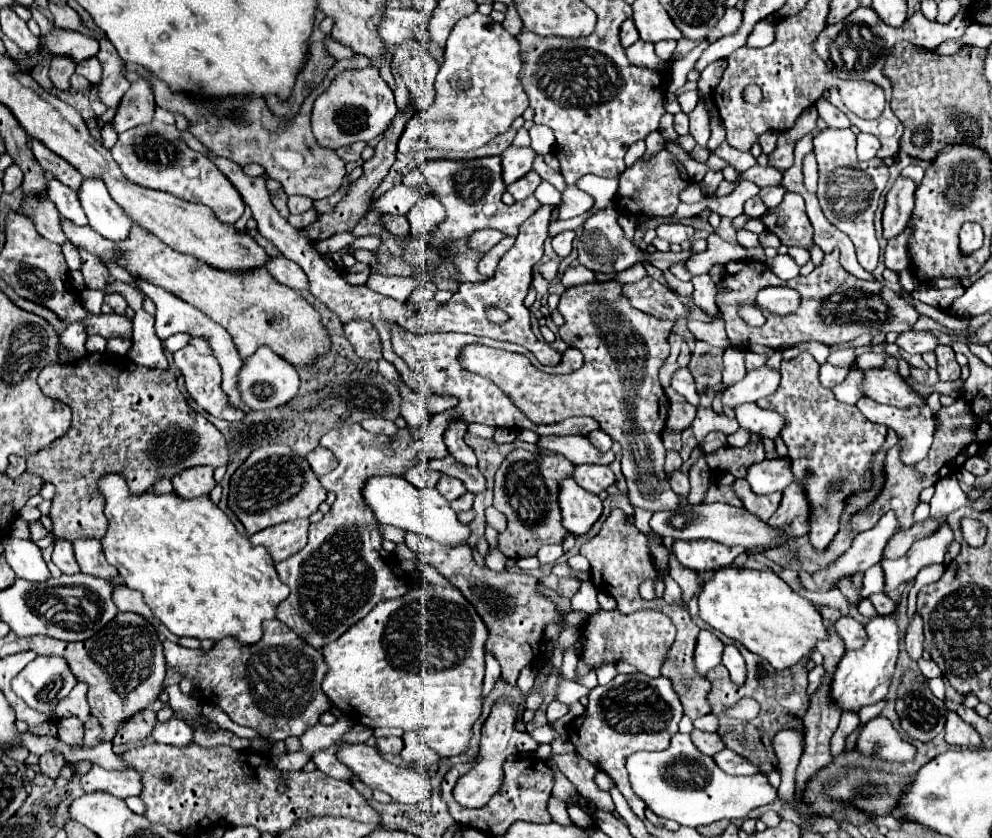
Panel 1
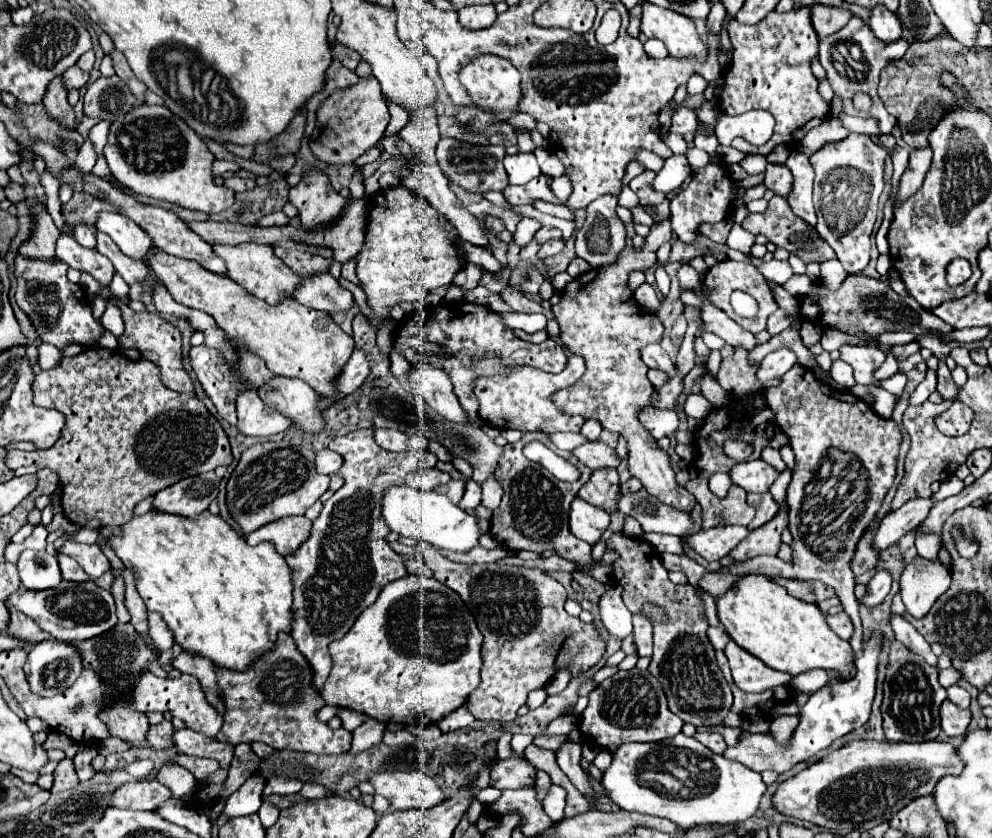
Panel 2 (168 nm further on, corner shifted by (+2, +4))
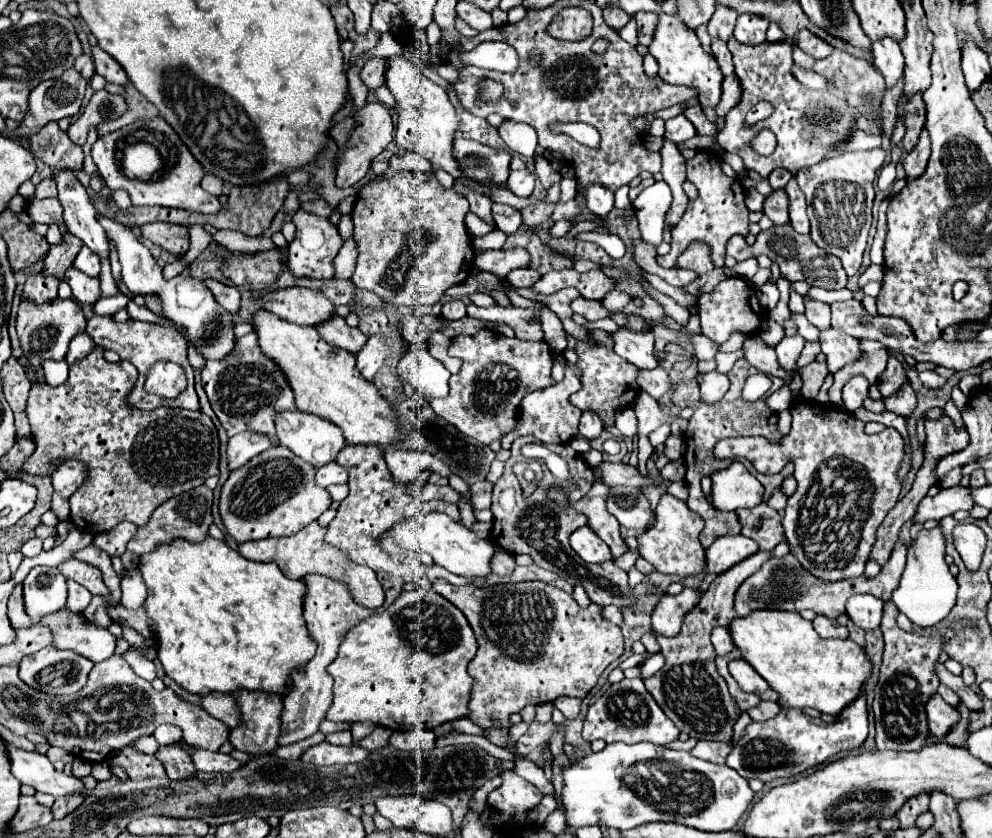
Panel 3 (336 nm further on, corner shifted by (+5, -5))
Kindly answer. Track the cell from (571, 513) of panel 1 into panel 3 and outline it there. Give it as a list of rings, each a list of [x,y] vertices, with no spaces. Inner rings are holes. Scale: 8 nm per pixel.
[[[581,527],[571,535],[571,547],[587,563],[605,563],[611,559],[607,543],[603,543],[589,527]]]

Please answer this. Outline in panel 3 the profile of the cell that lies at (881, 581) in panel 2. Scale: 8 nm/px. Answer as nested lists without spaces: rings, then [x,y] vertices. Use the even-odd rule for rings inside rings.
[[[853,595],[847,601],[847,615],[857,627],[865,631],[877,629],[881,625],[883,601],[875,599],[873,595]]]

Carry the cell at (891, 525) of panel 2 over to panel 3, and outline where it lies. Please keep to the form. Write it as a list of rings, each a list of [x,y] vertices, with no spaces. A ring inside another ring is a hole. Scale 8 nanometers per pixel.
[[[955,485],[949,489],[941,489],[935,497],[925,497],[915,513],[915,521],[925,523],[927,519],[941,521],[947,515],[953,515],[959,509],[969,511],[975,505],[971,497],[971,489],[963,485]]]

